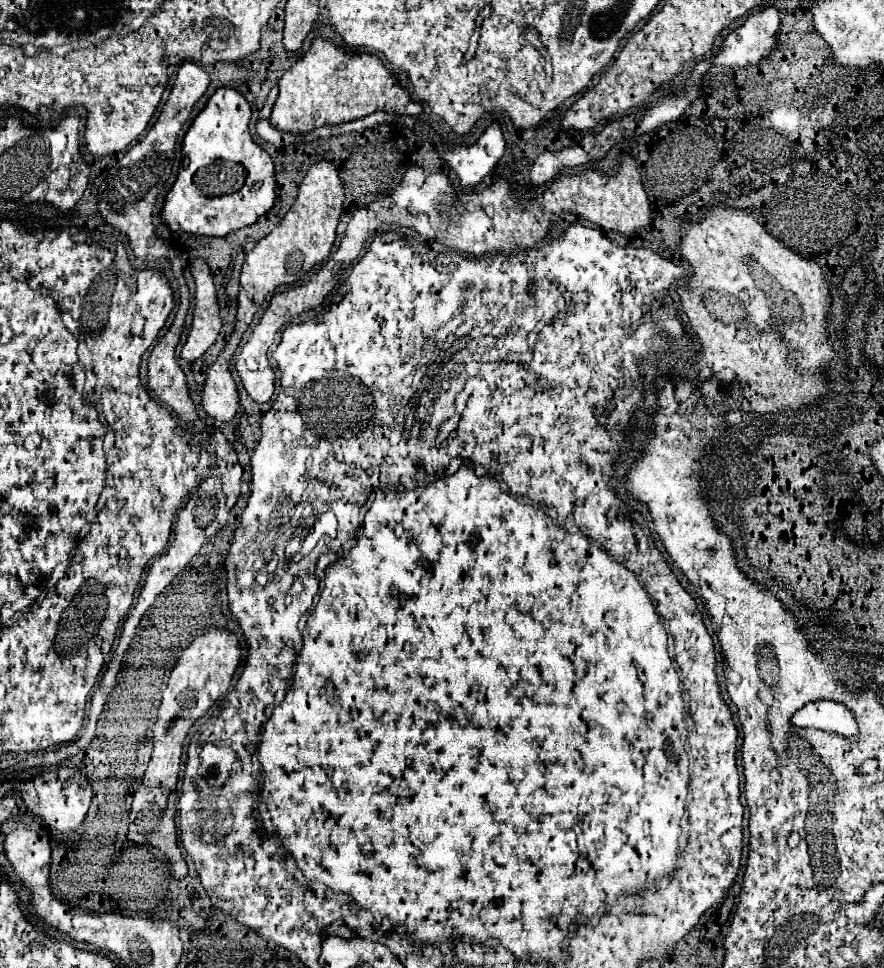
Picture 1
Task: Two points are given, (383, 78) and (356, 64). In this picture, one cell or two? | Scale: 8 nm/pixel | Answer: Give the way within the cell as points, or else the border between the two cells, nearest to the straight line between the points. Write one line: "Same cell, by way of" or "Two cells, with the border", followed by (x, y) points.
Same cell, by way of (372, 71)

